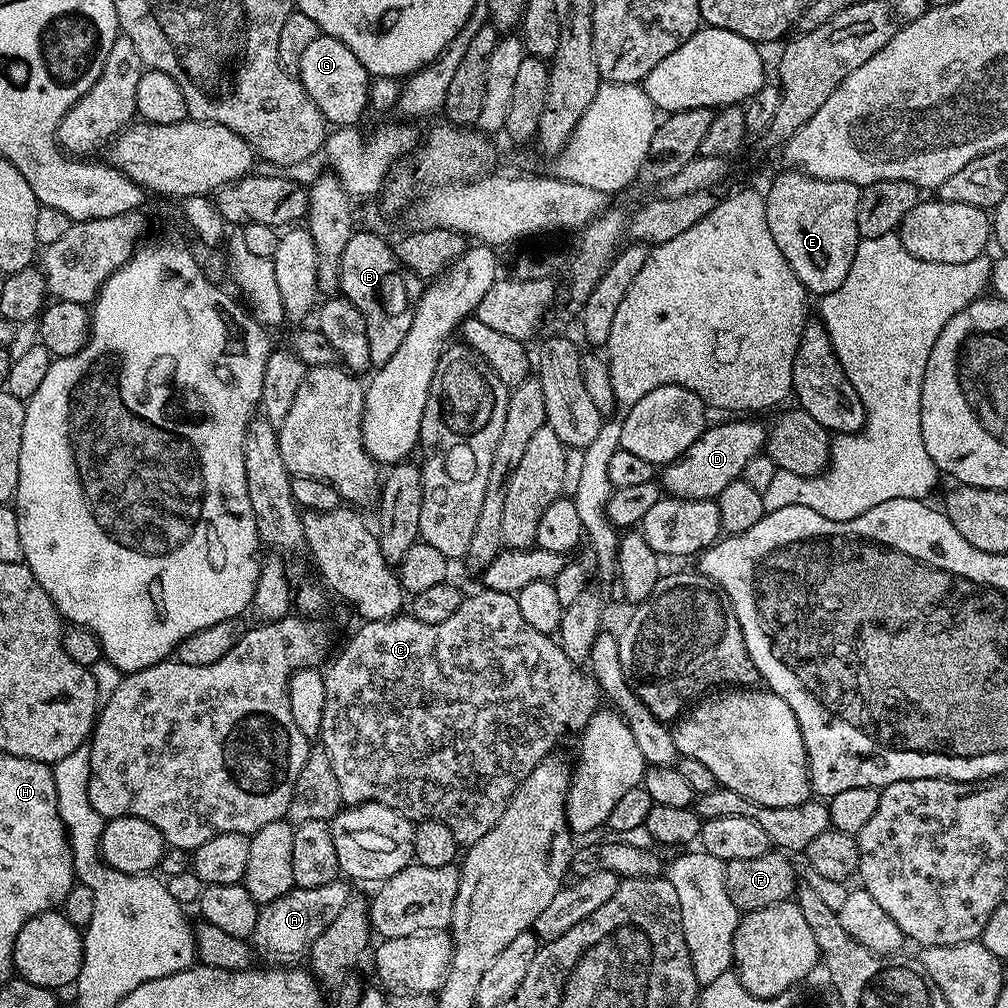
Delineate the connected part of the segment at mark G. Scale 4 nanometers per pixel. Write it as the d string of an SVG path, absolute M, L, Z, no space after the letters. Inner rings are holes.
M323 34L314 38L313 44L302 53L302 66L298 79L329 125L359 125L364 111L369 111L370 77L366 66L362 66L362 62L354 58L354 50L338 42L338 38Z

